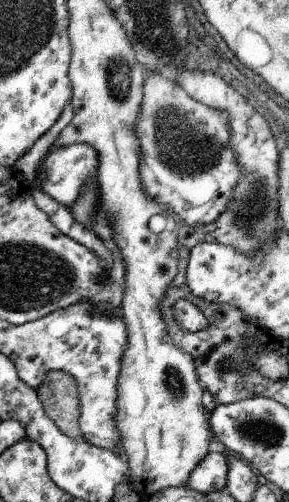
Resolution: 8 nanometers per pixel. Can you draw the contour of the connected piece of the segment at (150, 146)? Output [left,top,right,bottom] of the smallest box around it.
[137,72,242,226]

